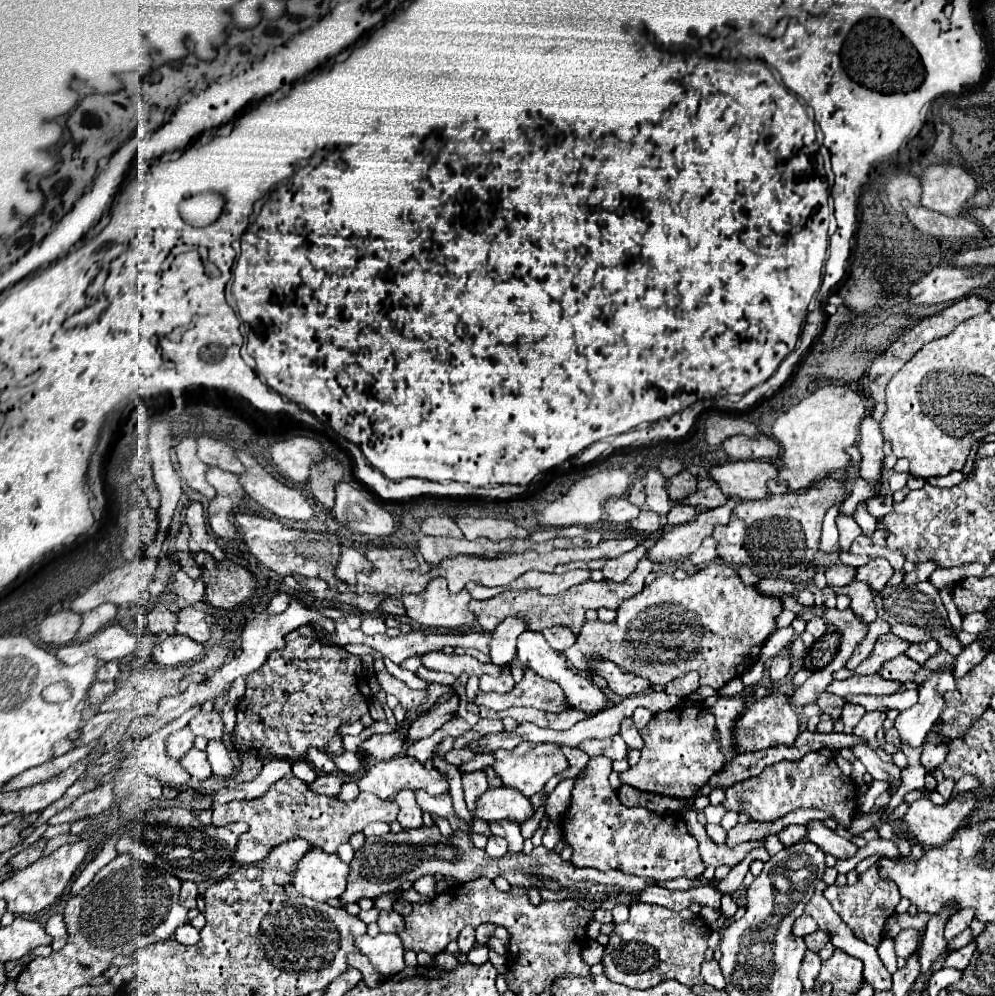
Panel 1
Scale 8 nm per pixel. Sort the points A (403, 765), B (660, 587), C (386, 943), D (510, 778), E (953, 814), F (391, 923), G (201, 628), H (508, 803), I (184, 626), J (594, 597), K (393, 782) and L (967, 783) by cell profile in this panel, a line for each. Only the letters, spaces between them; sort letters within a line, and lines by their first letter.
A K
B
C
D
E
F
G I
H
J
L

